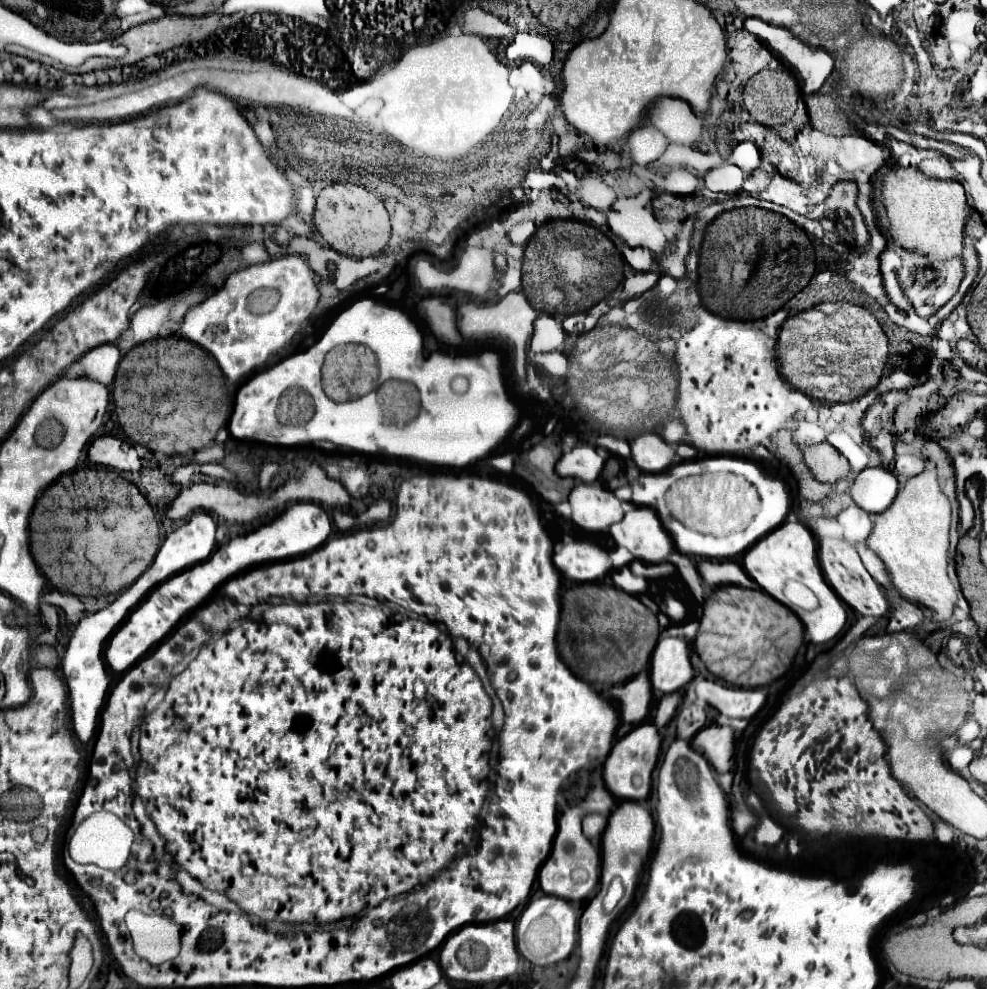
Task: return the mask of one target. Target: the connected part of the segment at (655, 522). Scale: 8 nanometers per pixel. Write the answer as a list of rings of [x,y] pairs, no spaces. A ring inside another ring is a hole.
[[[631,507],[623,521],[615,523],[611,537],[617,545],[627,547],[635,559],[647,563],[663,563],[671,559],[671,551],[677,551],[671,535],[663,529],[655,511],[649,507]]]

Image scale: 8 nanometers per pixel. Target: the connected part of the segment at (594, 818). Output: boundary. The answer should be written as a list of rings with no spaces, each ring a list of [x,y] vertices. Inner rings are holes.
[[[591,813],[583,819],[583,833],[587,839],[593,839],[593,837],[599,837],[603,835],[607,827],[607,817],[605,815],[597,815],[597,813]]]

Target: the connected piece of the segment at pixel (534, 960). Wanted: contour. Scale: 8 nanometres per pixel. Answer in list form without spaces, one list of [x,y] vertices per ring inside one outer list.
[[[539,897],[533,899],[523,911],[515,927],[515,943],[519,953],[537,967],[547,967],[569,957],[577,943],[577,909],[573,903],[557,897]]]

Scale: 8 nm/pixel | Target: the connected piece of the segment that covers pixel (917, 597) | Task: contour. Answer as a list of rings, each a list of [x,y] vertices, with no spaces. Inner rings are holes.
[[[923,471],[907,481],[891,507],[877,515],[867,545],[883,559],[899,593],[933,609],[933,621],[947,621],[957,603],[957,589],[947,575],[951,503],[941,493],[935,471]]]

